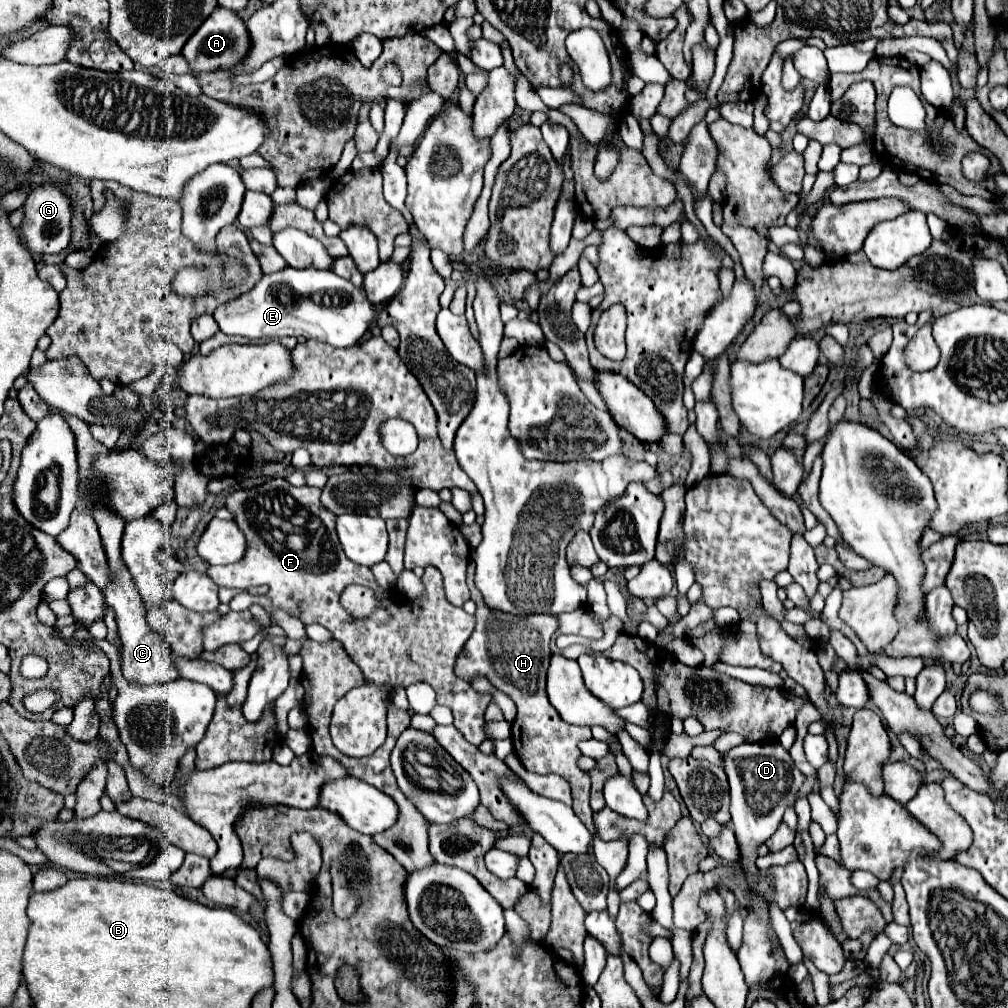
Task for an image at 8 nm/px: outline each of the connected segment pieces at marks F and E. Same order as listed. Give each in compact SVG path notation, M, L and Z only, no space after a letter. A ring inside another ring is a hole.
M276 477L272 481L266 481L260 487L246 489L246 491L236 491L228 495L226 507L236 515L236 523L246 535L248 549L244 559L240 559L234 565L224 565L224 567L208 567L208 577L220 585L220 587L234 587L234 589L248 589L254 585L268 585L272 587L272 595L276 595L276 601L280 603L280 609L286 611L288 615L294 615L300 619L304 625L318 623L324 625L326 629L332 631L334 639L340 641L346 649L346 653L352 657L352 661L362 669L366 685L358 687L356 691L350 691L340 699L334 707L332 723L330 723L330 735L334 745L350 757L366 757L372 755L374 749L378 749L386 741L386 699L396 693L396 687L408 687L416 681L424 681L432 685L436 691L436 703L446 705L454 713L454 727L464 735L466 741L472 745L480 745L486 741L484 733L484 711L488 703L492 701L492 695L488 693L478 693L470 683L464 679L458 679L454 675L454 663L456 657L460 655L462 645L468 641L468 637L474 631L474 617L468 615L464 609L454 607L448 603L444 597L444 587L442 587L442 577L436 567L426 567L424 569L424 595L418 597L416 601L408 601L394 591L384 591L372 571L364 565L358 565L350 561L336 537L336 515L330 513L326 507L320 503L320 489L314 487L294 487L286 479ZM352 585L364 585L374 589L376 593L382 595L380 607L366 619L352 619L352 615L340 605L340 595L342 591Z
M286 267L272 275L264 275L250 293L244 293L238 299L220 305L214 313L220 331L226 335L242 335L250 339L266 337L272 341L282 337L306 337L320 339L334 347L356 345L358 339L372 325L374 317L376 305L368 301L364 289L354 287L350 281L338 277L332 271L292 267Z

